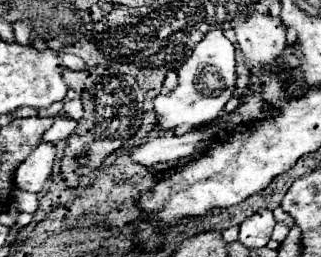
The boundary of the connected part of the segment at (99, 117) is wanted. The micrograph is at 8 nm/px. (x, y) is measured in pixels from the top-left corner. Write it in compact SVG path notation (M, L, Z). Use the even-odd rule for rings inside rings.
M96 65L86 71L70 71L62 75L66 85L72 87L84 105L84 115L78 121L78 127L74 129L72 137L86 137L86 139L68 139L64 157L62 157L62 175L68 187L76 189L80 183L80 177L96 171L102 161L114 153L118 147L122 147L142 125L142 101L144 95L134 81L134 77L116 73L110 67Z

